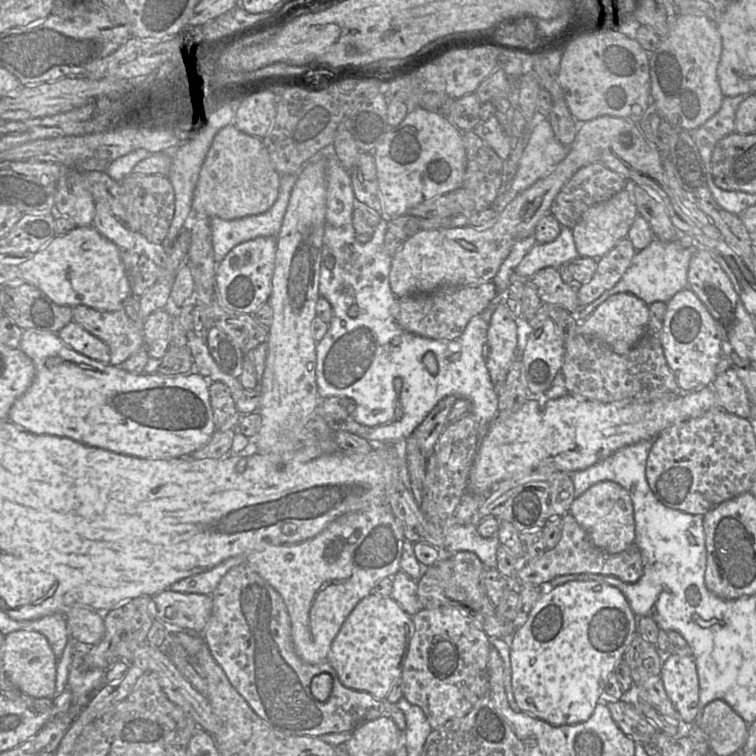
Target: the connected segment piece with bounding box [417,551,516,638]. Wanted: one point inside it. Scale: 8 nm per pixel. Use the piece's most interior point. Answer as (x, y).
(455, 580)

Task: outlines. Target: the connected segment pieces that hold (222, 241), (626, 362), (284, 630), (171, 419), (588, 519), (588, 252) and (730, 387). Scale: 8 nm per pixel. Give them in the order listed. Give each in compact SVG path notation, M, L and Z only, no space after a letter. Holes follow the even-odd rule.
M298 174L281 175L279 195L267 212L235 220L210 218L212 246L217 264L237 245L258 237L277 237L289 204Z
M667 303L649 305L649 322L644 336L626 355L619 355L595 337L576 334L565 343L561 372L568 393L590 400L610 403L621 400L673 400L683 393L667 364L661 343L661 330Z
M246 562L223 576L211 598L212 613L202 636L232 686L277 735L320 737L353 732L362 724L385 714L383 701L376 700L367 692L344 687L328 661L312 665L298 657L292 641L290 616L282 596ZM324 673L332 677L333 688L329 699L320 702L312 695L310 685L314 677Z
M23 330L19 347L34 363L36 374L28 390L12 405L8 420L35 435L66 437L118 454L159 460L191 457L216 431L208 382L201 374L164 376L135 374L88 358L65 345L58 334Z
M603 481L591 486L573 501L570 514L588 533L593 544L610 554L618 554L633 547L635 520L633 502L629 492L612 481Z
M622 190L609 200L588 208L572 229L575 247L580 257L600 259L606 255L621 239L627 237L637 216L633 196L628 190Z
M733 368L717 375L711 383L717 406L738 417L750 419L751 403L747 390Z

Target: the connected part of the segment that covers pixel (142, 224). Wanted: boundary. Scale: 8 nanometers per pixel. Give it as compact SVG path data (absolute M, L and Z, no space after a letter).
M129 174L120 185L120 202L127 210L125 227L140 233L149 242L163 245L175 213L175 193L168 177Z

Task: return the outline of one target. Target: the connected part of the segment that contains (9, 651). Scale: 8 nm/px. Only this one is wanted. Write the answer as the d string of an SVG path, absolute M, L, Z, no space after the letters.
M16 630L4 637L3 668L10 683L33 698L54 698L57 659L47 638L38 631Z

